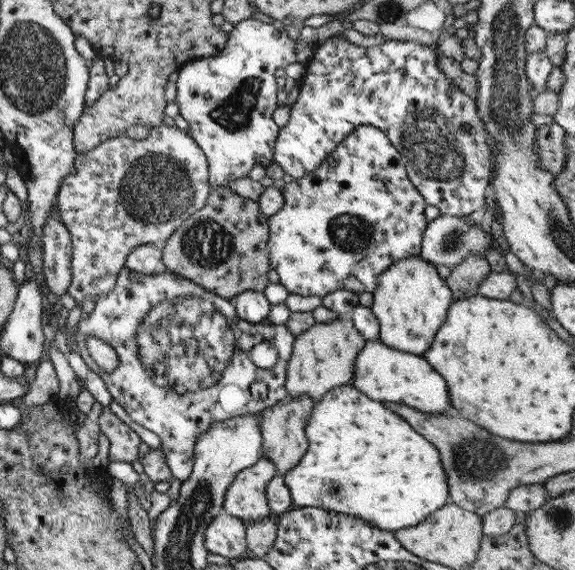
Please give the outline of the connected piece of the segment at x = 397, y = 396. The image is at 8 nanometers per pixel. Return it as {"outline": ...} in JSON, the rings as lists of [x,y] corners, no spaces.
{"outline":[[[378,340],[365,341],[360,354],[355,357],[355,366],[348,384],[353,385],[371,400],[393,401],[425,414],[444,414],[453,411],[443,378],[422,356],[392,350]]]}

